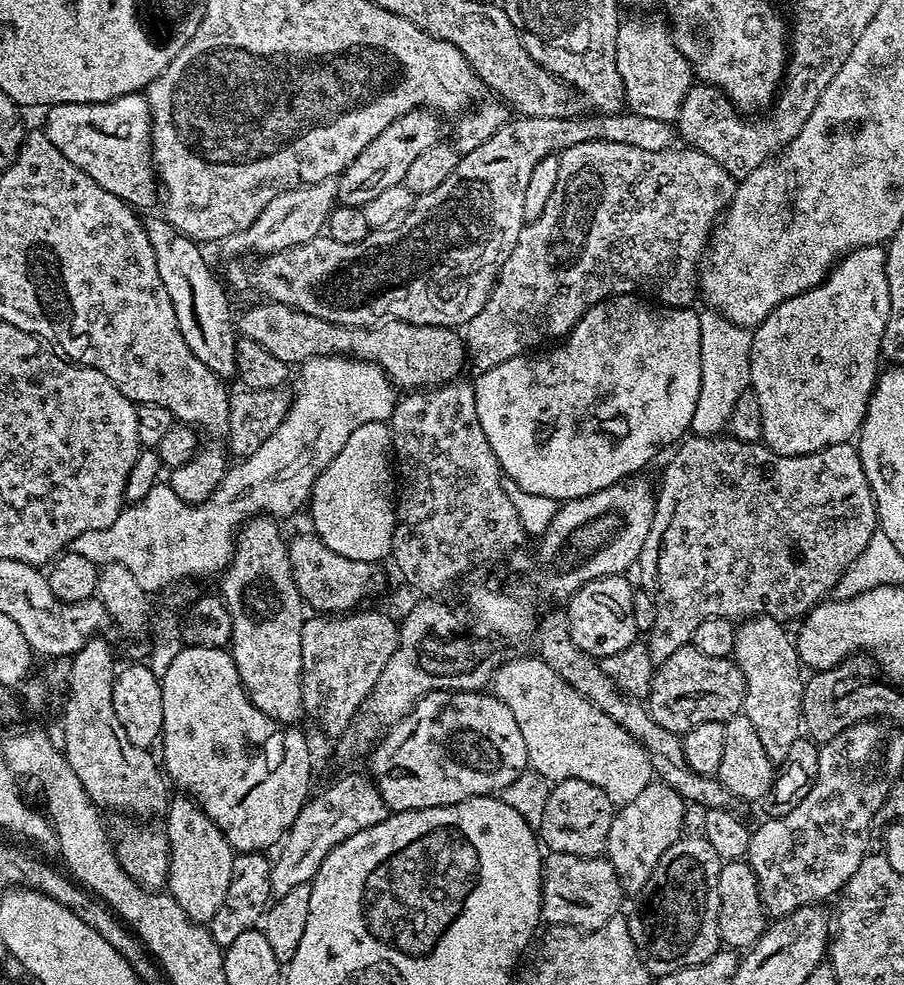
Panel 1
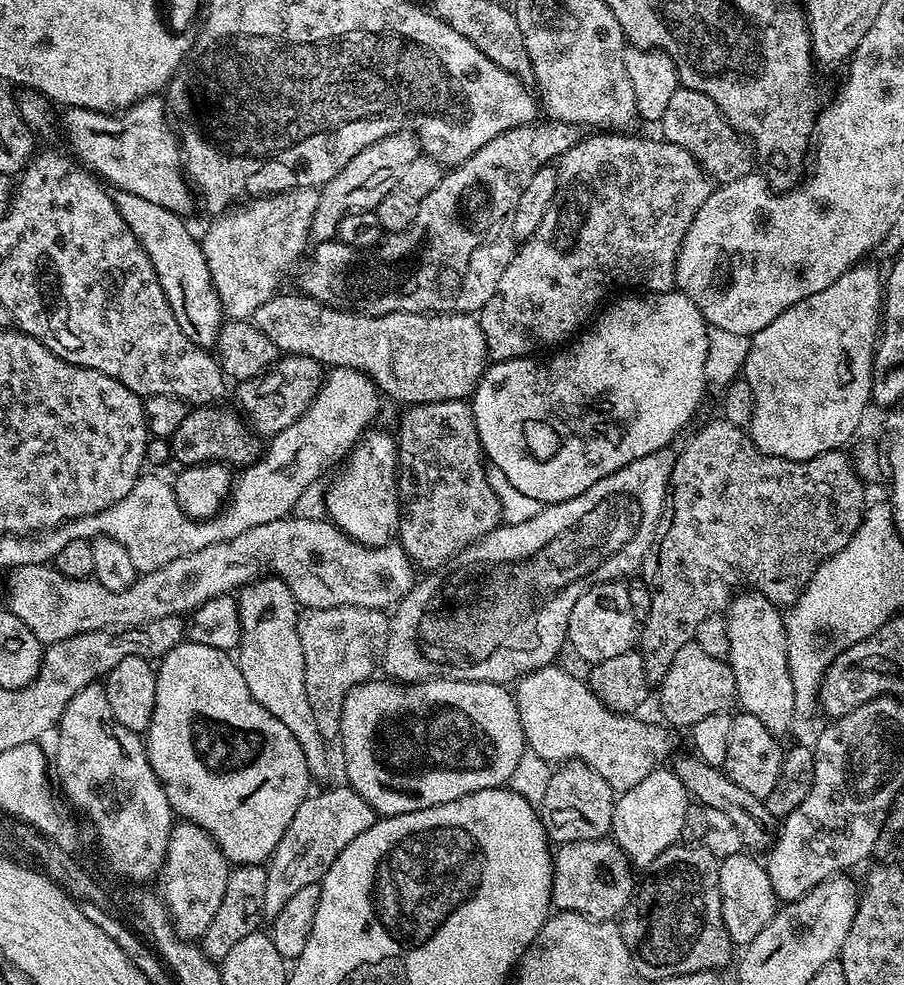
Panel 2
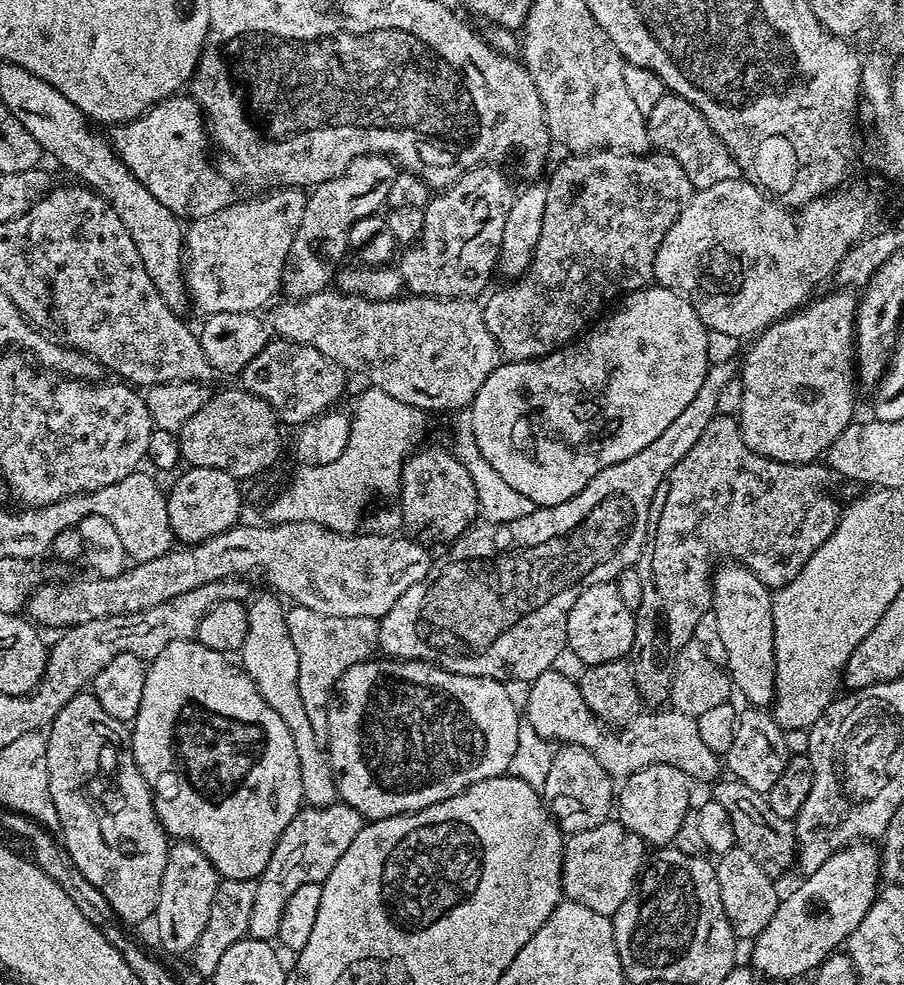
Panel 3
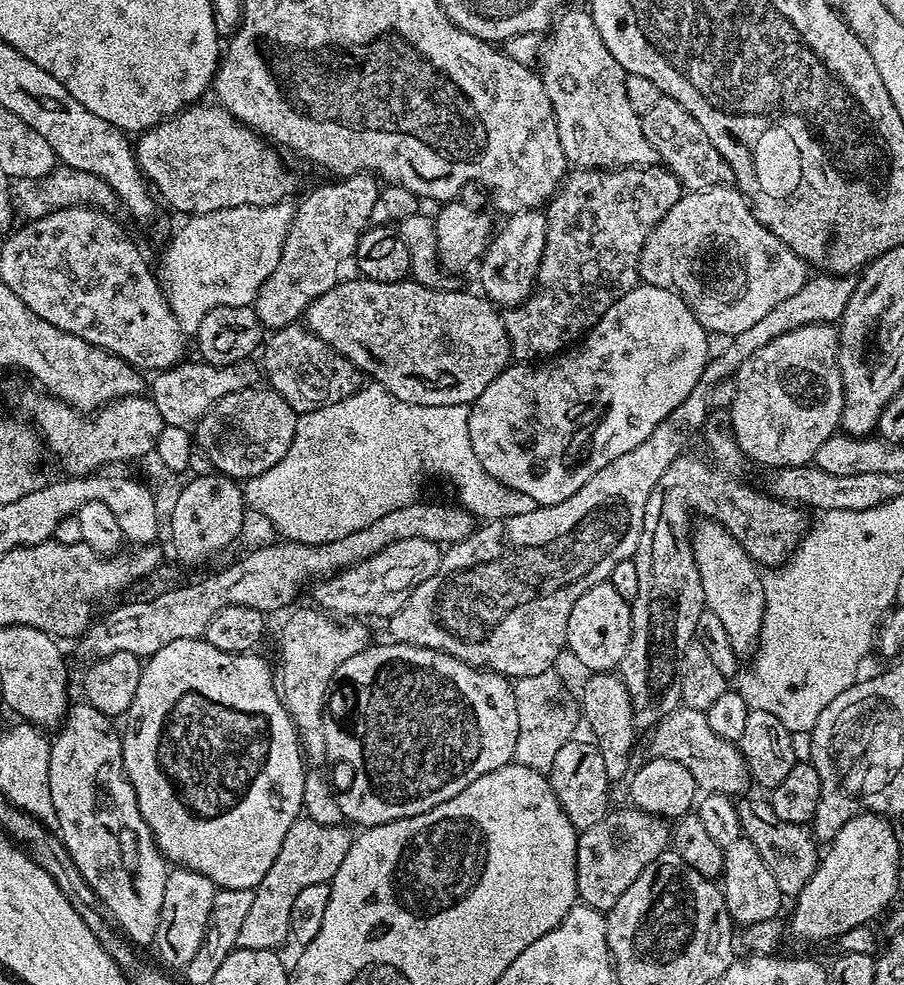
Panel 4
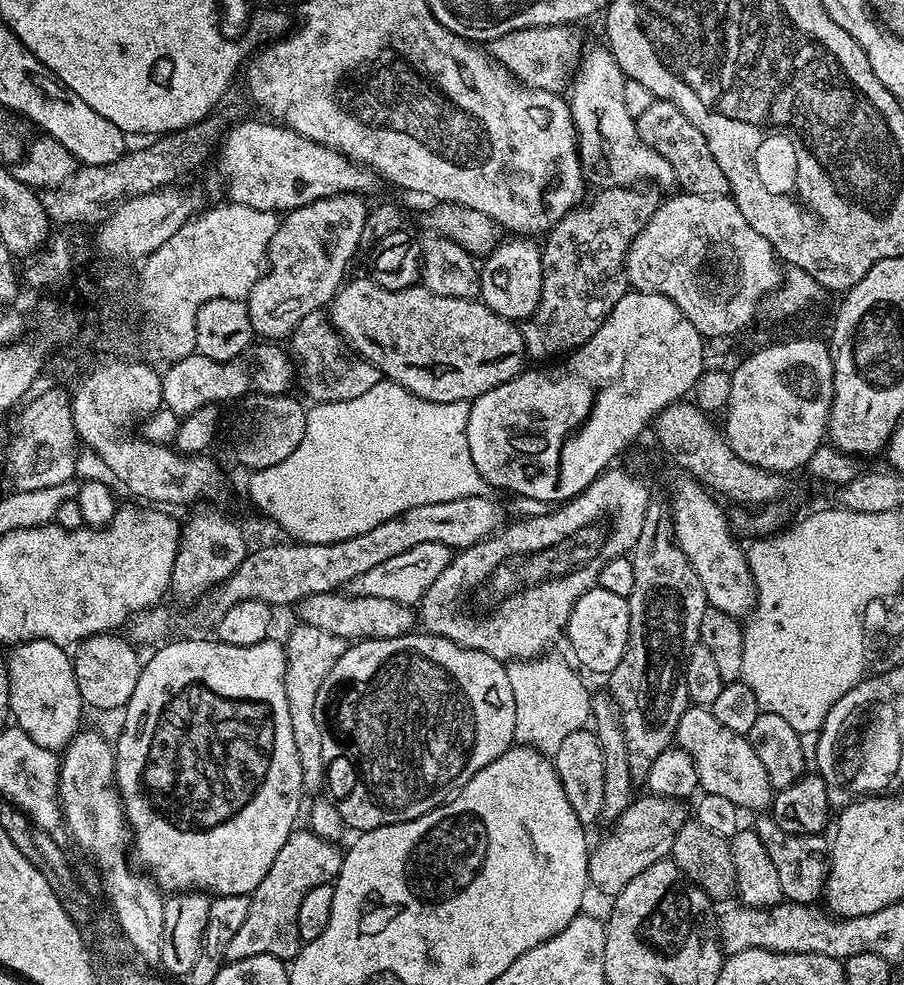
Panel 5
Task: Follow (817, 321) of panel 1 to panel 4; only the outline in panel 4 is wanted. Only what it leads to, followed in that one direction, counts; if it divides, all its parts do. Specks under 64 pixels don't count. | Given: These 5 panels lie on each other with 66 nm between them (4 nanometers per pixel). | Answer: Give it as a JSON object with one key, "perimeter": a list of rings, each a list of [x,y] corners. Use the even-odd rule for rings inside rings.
{"perimeter":[[[811,324],[798,330],[782,334],[766,346],[754,350],[746,362],[736,371],[732,414],[732,433],[738,446],[753,465],[765,464],[765,469],[797,468],[812,464],[818,454],[818,446],[826,438],[837,435],[840,428],[840,414],[844,405],[842,378],[838,366],[840,338],[831,324]]]}

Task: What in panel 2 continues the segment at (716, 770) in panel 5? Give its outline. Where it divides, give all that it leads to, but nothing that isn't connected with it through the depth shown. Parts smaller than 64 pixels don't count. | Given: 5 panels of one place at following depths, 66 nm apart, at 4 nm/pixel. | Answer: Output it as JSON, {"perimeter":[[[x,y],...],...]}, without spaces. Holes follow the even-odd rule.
{"perimeter":[[[553,662],[528,672],[514,684],[524,742],[534,755],[549,762],[580,760],[598,770],[613,793],[619,794],[638,786],[646,774],[661,767],[677,751],[677,733],[671,727],[647,724],[636,714],[611,712],[581,677],[579,680],[558,665]]]}

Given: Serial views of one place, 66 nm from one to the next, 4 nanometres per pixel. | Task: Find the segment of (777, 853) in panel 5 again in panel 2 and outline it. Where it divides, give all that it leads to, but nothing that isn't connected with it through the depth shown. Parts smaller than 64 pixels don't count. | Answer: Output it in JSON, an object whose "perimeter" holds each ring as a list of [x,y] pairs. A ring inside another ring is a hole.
{"perimeter":[[[676,754],[671,757],[670,767],[678,778],[678,782],[682,782],[682,786],[686,786],[689,797],[697,804],[703,804],[705,808],[722,810],[722,814],[728,815],[733,820],[738,834],[742,834],[742,842],[749,853],[767,853],[771,849],[778,828],[774,823],[774,817],[768,813],[768,807],[764,805],[764,801],[754,798],[754,794],[742,790],[742,786],[730,782],[730,778],[725,772],[710,766],[699,756],[695,754],[680,755]]]}

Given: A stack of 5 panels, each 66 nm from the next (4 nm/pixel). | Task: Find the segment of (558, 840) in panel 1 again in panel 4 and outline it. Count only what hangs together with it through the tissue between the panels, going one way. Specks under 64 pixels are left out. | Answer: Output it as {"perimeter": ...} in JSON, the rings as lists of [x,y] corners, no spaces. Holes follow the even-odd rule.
{"perimeter":[[[571,738],[565,742],[555,755],[553,766],[546,775],[566,818],[570,818],[570,822],[577,830],[602,822],[602,818],[610,810],[608,804],[610,781],[606,774],[606,766],[602,763],[602,754],[591,739]]]}

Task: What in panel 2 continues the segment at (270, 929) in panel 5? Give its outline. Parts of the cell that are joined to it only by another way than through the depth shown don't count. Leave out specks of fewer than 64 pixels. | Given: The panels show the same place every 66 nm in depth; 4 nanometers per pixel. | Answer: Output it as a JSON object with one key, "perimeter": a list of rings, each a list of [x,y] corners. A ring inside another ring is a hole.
{"perimeter":[[[347,786],[328,788],[325,792],[313,791],[294,810],[294,818],[290,818],[290,826],[286,826],[286,834],[272,851],[266,867],[266,898],[264,899],[264,916],[271,918],[286,906],[286,902],[302,886],[319,884],[330,870],[334,858],[358,838],[370,826],[374,826],[378,813],[356,791]]]}

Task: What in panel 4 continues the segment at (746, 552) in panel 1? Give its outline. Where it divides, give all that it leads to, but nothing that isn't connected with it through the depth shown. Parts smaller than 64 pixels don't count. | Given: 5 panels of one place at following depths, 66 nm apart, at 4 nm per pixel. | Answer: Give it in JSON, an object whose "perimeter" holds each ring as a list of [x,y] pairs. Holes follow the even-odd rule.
{"perimeter":[[[712,408],[709,411],[706,422],[702,429],[702,437],[704,436],[704,445],[701,446],[697,452],[693,450],[685,451],[683,454],[676,457],[674,462],[670,462],[670,466],[666,466],[666,474],[662,474],[662,478],[658,478],[658,486],[654,486],[654,490],[650,490],[650,498],[646,502],[646,518],[642,522],[642,538],[638,538],[638,546],[636,547],[636,555],[634,557],[636,562],[636,569],[638,570],[638,594],[633,600],[632,605],[632,637],[630,638],[630,646],[626,650],[626,654],[622,658],[618,669],[618,675],[626,682],[626,690],[630,690],[630,702],[634,710],[634,722],[637,729],[651,730],[656,727],[658,722],[662,722],[662,718],[669,716],[675,708],[681,707],[680,702],[680,655],[684,653],[684,648],[693,639],[696,623],[698,622],[698,614],[706,611],[704,607],[704,595],[702,594],[702,578],[698,578],[698,566],[694,562],[694,554],[692,553],[692,526],[694,523],[694,515],[692,512],[697,512],[695,515],[700,518],[707,518],[709,520],[716,520],[719,524],[729,532],[741,546],[752,553],[752,559],[760,566],[779,566],[796,551],[800,541],[804,539],[805,532],[810,527],[810,520],[807,520],[805,509],[803,507],[789,504],[782,500],[775,500],[773,496],[768,495],[767,492],[756,488],[747,480],[744,475],[750,469],[750,461],[744,452],[738,446],[738,442],[732,433],[732,414],[726,408]]]}

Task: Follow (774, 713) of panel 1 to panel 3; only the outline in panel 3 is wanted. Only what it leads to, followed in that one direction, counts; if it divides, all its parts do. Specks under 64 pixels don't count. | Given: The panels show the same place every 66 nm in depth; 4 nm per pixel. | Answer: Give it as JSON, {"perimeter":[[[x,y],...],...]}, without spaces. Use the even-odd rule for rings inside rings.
{"perimeter":[[[727,562],[712,573],[712,607],[718,618],[718,635],[726,646],[726,671],[737,693],[745,696],[752,706],[768,706],[773,703],[776,690],[776,663],[774,662],[774,618],[772,617],[773,593],[752,573],[743,562]]]}

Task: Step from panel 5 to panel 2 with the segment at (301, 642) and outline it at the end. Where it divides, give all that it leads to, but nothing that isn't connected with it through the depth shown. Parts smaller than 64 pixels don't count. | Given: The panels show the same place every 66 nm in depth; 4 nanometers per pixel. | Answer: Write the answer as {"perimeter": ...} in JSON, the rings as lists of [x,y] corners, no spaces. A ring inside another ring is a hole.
{"perimeter":[[[344,606],[332,609],[305,608],[297,615],[296,621],[306,670],[306,698],[310,698],[310,710],[314,710],[314,722],[318,726],[318,734],[322,734],[324,741],[332,742],[340,734],[340,719],[345,694],[363,680],[373,679],[375,672],[372,671],[375,668],[377,671],[384,644],[388,641],[389,617],[378,609]]]}

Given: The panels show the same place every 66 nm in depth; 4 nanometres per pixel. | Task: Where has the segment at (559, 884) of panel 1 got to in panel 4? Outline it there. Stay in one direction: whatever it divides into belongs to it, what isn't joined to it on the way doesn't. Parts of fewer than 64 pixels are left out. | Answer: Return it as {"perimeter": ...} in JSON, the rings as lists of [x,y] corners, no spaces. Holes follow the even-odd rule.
{"perimeter":[[[628,806],[625,812],[609,810],[602,822],[583,829],[576,837],[576,894],[583,903],[592,908],[607,910],[630,891],[642,870],[653,867],[656,859],[663,854],[670,844],[670,824],[663,816],[655,816],[635,806]]]}

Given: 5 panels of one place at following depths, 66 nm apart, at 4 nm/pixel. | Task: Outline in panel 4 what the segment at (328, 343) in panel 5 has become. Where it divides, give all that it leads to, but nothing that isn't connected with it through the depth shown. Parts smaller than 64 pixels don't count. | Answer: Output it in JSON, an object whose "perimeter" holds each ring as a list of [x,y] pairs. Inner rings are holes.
{"perimeter":[[[298,322],[287,324],[269,336],[270,340],[267,339],[262,348],[265,379],[297,413],[312,412],[344,401],[363,385],[364,376],[360,369],[328,343],[322,343],[305,325]]]}

